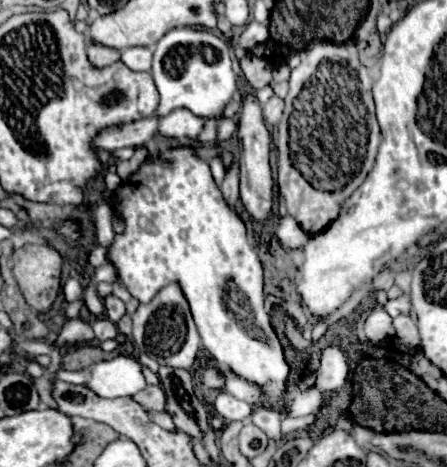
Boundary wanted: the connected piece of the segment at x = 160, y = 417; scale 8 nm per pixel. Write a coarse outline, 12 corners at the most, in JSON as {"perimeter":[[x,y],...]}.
{"perimeter":[[152,410],[150,420],[154,424],[174,430],[174,422],[168,412]]}

